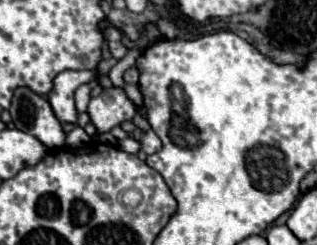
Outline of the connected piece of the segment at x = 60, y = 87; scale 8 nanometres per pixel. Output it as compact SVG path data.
M86 69L86 71L62 71L54 79L54 89L50 91L48 101L60 123L78 121L78 111L74 107L74 91L80 85L98 81L99 77L100 73L96 69Z

